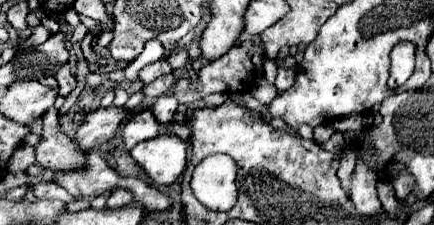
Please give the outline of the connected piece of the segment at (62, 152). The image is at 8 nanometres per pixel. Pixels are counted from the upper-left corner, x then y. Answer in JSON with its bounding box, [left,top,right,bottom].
[35,107,85,169]

